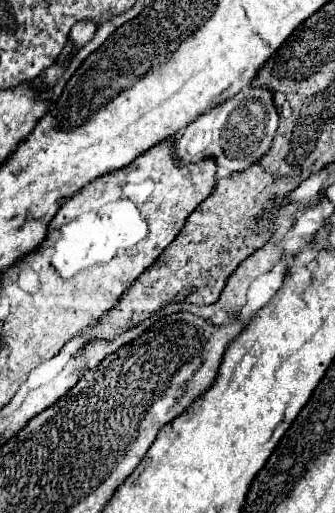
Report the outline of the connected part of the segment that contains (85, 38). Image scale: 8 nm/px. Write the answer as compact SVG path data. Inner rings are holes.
M77 22L69 32L69 40L73 42L73 52L83 48L93 38L95 30L97 30L97 26L93 22Z

